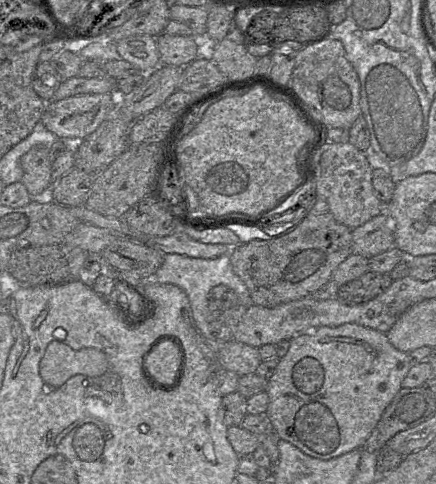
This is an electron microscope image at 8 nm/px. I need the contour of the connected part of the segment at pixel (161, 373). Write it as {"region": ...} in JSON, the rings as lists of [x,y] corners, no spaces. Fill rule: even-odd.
{"region":[[[160,340],[144,358],[148,377],[160,389],[174,383],[178,364],[179,351],[170,340]]]}

